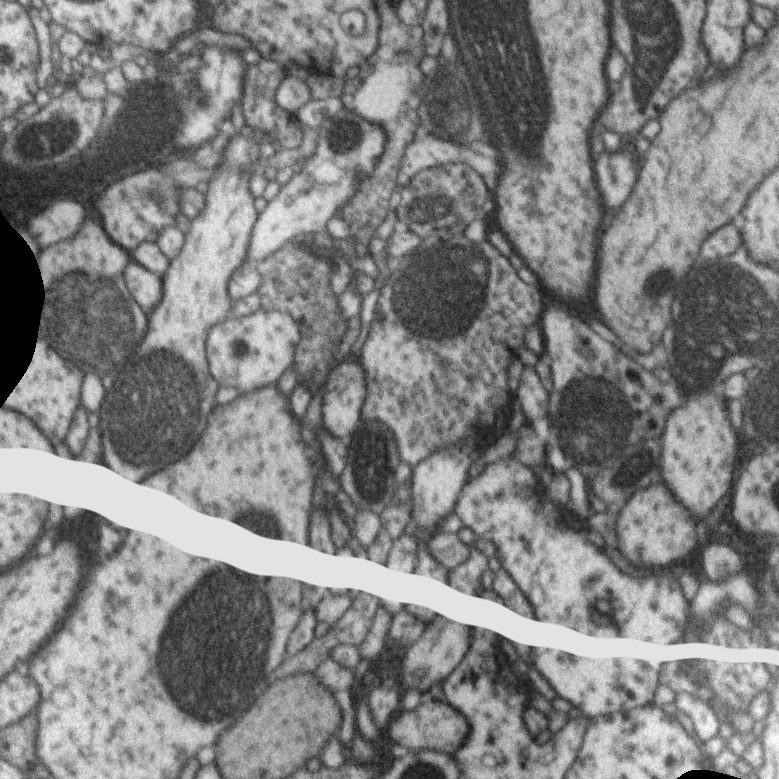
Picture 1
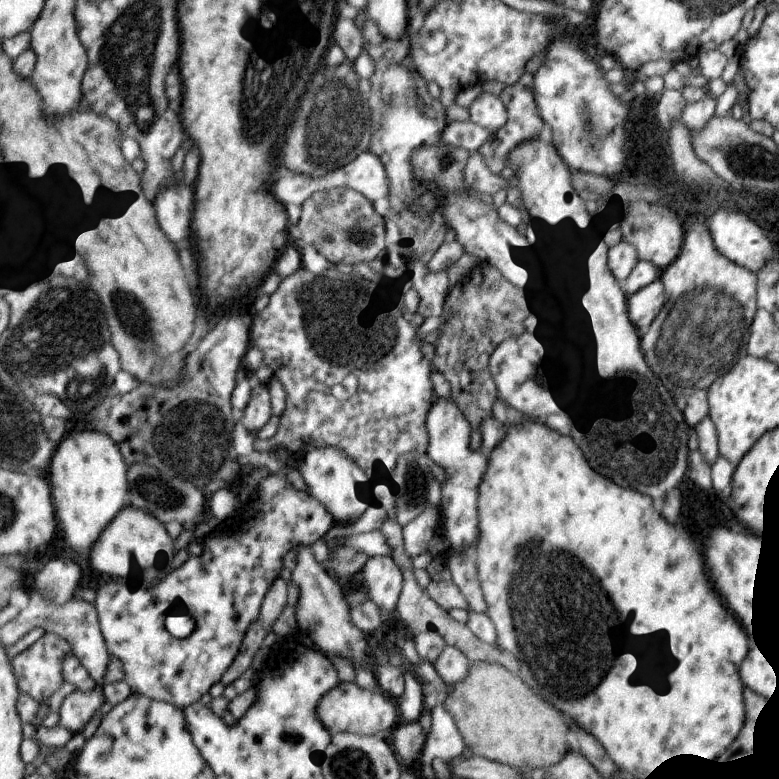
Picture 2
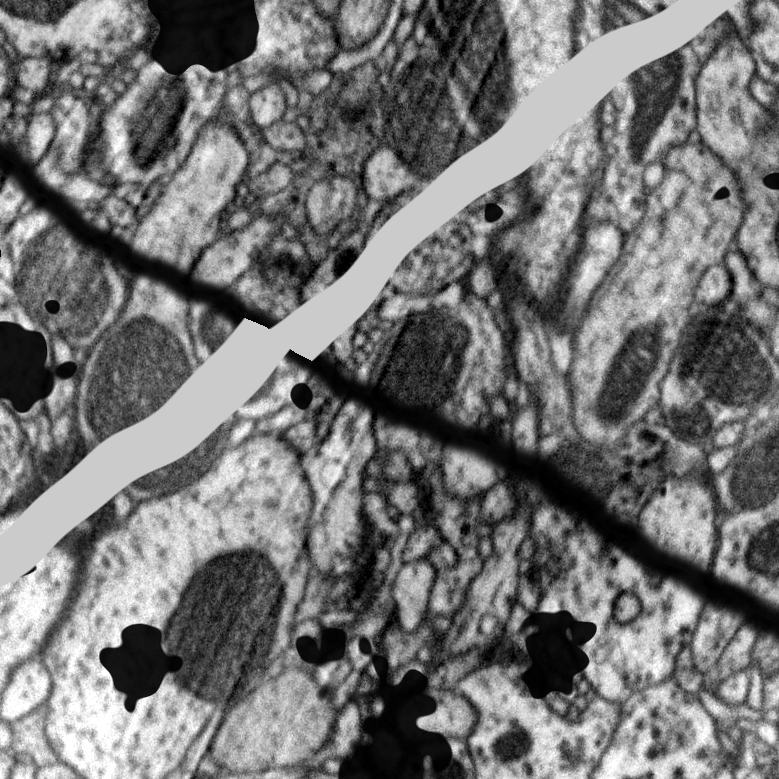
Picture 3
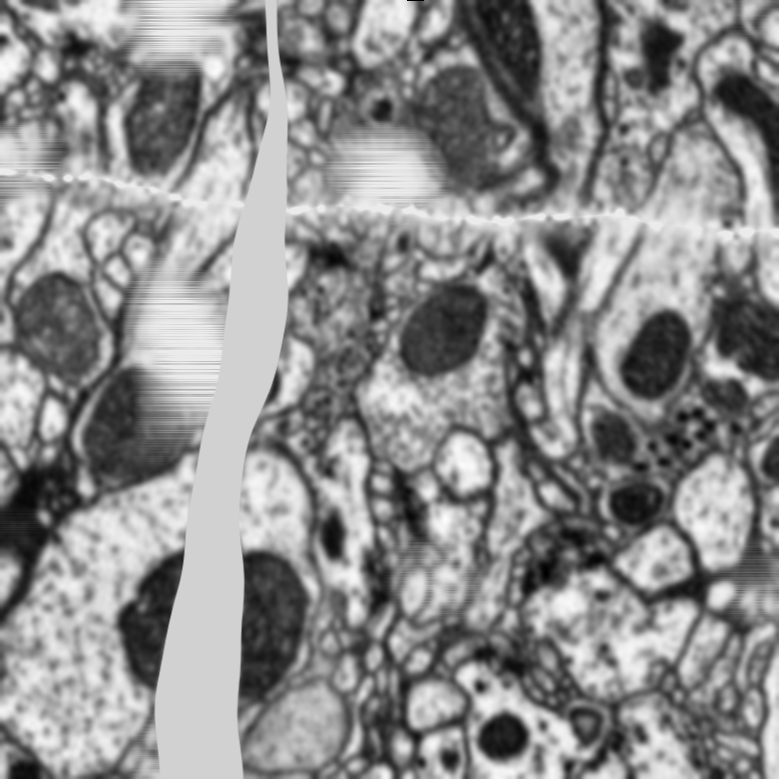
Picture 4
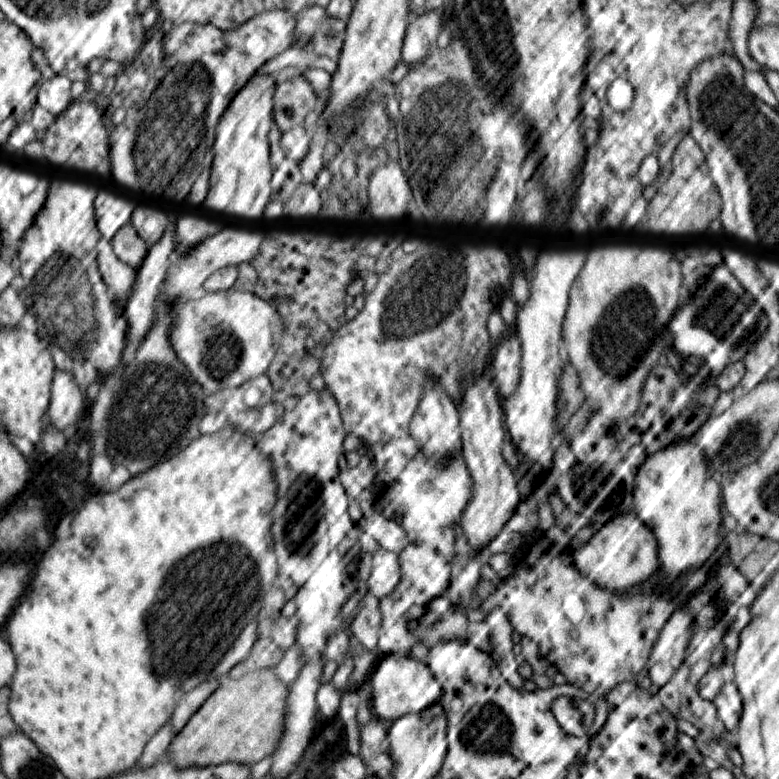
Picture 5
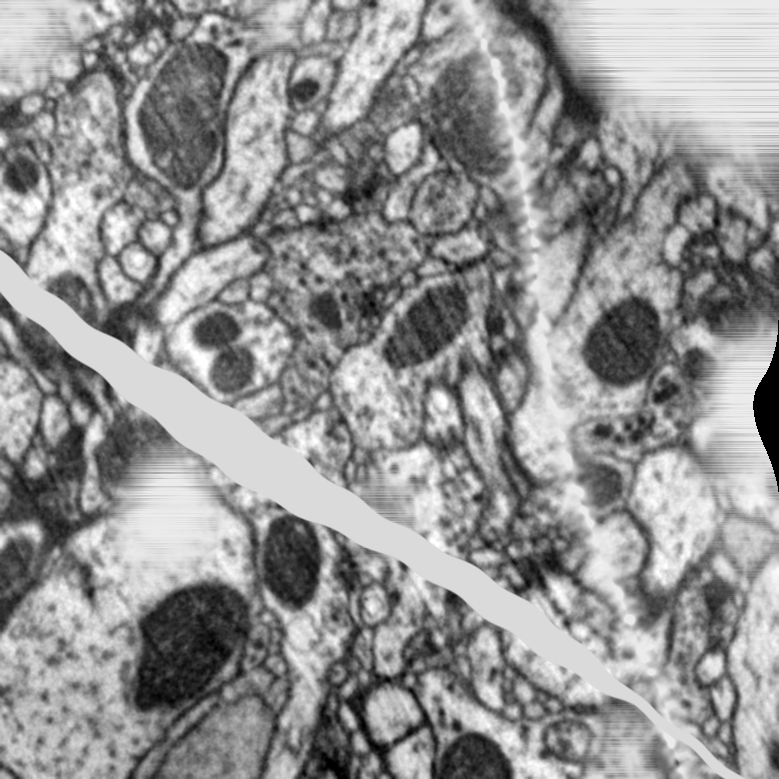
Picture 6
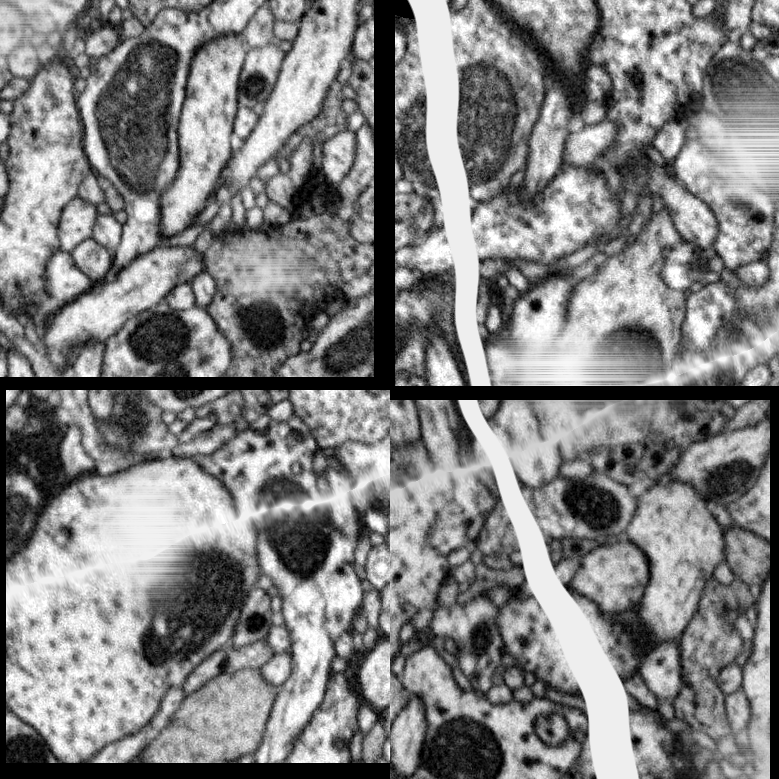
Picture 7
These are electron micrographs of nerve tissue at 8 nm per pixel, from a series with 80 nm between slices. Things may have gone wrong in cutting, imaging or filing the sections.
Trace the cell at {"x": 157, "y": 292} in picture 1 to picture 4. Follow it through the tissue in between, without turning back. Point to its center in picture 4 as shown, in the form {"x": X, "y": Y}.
{"x": 113, "y": 302}

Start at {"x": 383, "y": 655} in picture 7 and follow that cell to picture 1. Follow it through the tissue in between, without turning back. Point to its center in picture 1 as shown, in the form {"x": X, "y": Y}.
{"x": 435, "y": 725}

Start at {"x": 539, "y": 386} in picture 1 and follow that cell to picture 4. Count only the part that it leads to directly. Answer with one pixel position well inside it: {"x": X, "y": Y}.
{"x": 529, "y": 399}

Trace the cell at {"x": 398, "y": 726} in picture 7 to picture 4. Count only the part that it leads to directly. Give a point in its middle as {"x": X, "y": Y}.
{"x": 441, "y": 762}

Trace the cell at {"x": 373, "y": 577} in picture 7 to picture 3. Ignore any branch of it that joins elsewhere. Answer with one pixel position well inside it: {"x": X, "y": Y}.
{"x": 412, "y": 587}

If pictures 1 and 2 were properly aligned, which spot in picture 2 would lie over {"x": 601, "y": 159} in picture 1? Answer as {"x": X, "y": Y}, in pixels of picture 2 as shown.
{"x": 182, "y": 181}

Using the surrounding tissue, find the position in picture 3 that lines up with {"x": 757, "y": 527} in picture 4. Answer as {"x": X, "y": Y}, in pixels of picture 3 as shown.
{"x": 714, "y": 566}

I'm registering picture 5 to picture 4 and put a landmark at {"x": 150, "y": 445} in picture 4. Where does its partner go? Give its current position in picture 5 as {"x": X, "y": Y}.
{"x": 165, "y": 431}

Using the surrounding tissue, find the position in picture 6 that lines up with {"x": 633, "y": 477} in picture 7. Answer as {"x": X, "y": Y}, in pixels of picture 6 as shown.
{"x": 627, "y": 451}

